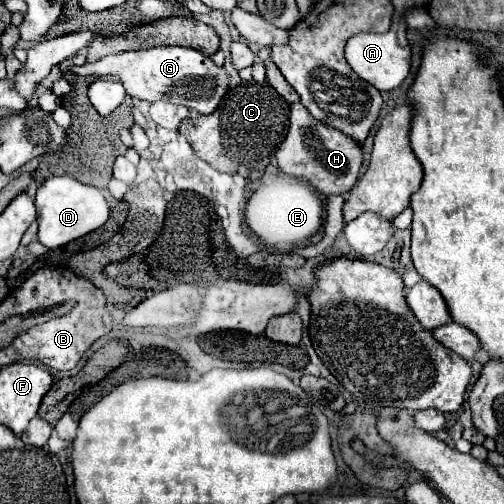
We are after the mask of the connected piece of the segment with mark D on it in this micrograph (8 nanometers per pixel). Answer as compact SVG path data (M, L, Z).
M68 175L62 177L50 177L44 181L44 185L36 193L36 211L38 211L38 241L46 245L48 249L62 247L70 241L76 241L96 229L100 229L108 217L110 209L106 203L106 197L100 189L84 185Z

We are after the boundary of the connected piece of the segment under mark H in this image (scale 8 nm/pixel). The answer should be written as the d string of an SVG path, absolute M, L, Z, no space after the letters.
M302 103L290 105L288 133L276 151L276 163L280 171L310 181L324 195L344 195L356 181L362 167L362 149L348 135L316 121Z

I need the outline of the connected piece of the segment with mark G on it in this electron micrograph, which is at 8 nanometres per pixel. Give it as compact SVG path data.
M152 47L140 51L124 51L116 55L102 57L96 63L86 63L82 67L72 67L76 75L94 75L94 77L118 77L130 97L144 101L166 99L190 109L196 109L202 115L212 113L228 89L228 75L224 67L216 67L210 57L190 47Z

